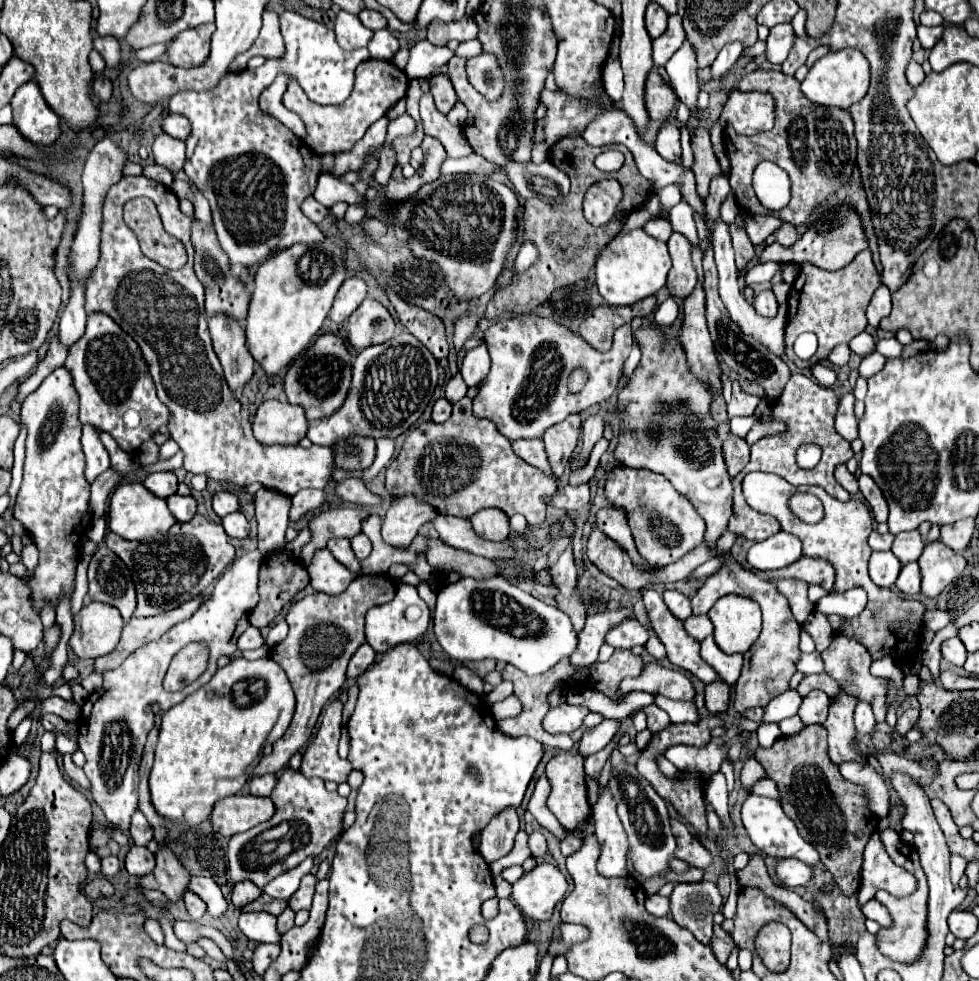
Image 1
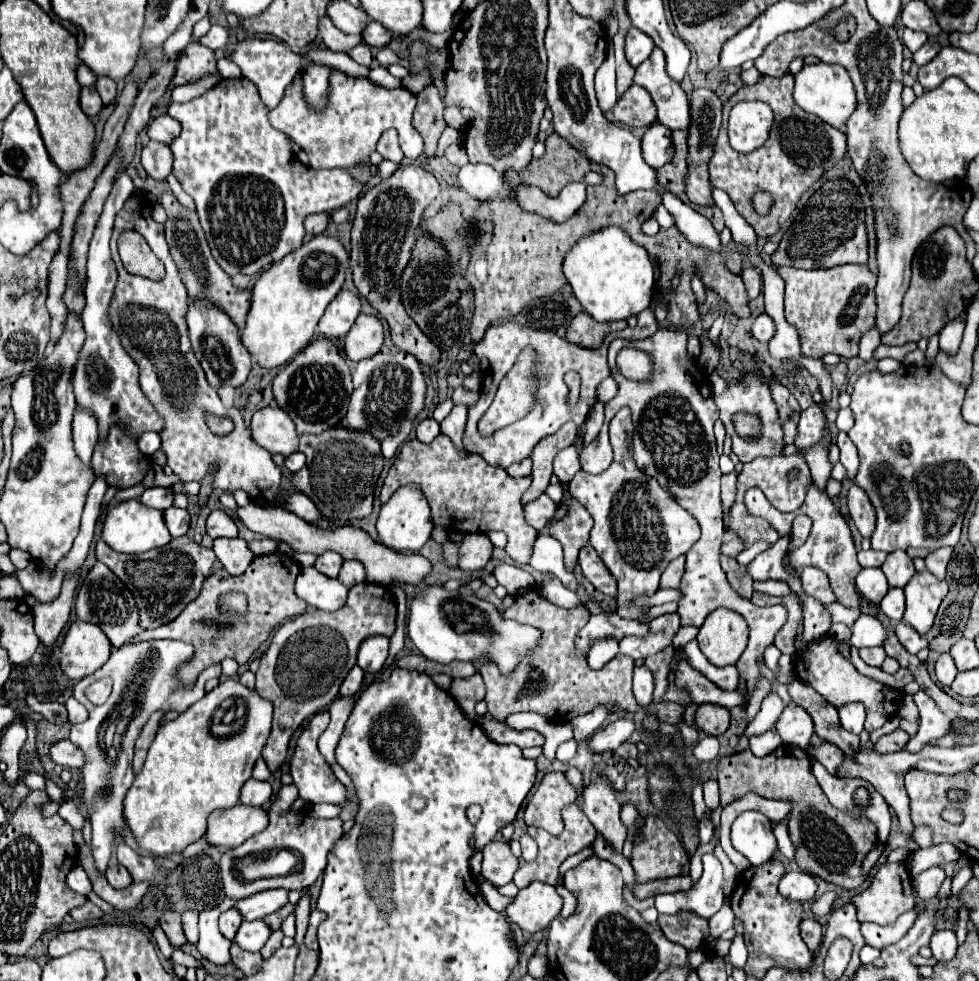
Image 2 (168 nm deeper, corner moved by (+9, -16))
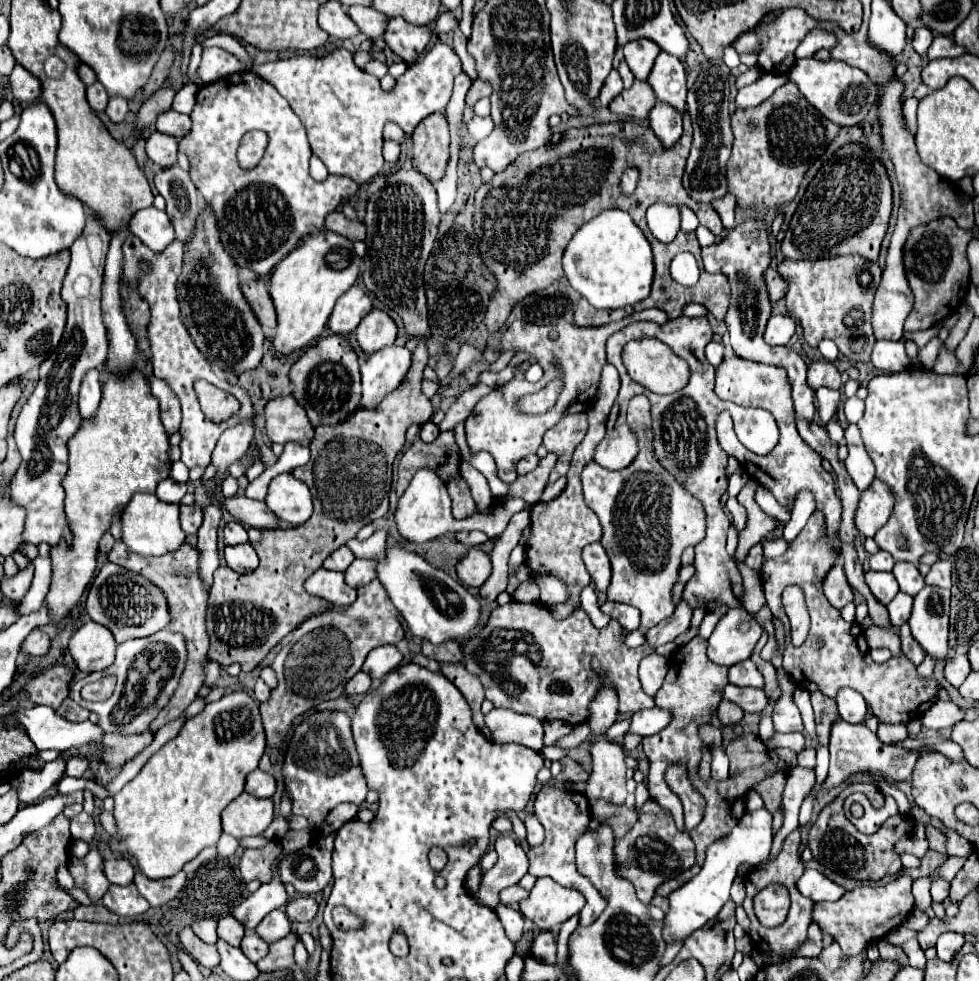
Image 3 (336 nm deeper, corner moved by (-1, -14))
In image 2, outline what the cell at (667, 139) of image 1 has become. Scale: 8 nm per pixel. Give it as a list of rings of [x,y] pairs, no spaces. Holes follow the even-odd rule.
[[[654,122],[648,126],[646,134],[642,136],[642,154],[648,166],[660,168],[672,160],[674,146],[672,146],[670,134],[672,130],[660,122]]]

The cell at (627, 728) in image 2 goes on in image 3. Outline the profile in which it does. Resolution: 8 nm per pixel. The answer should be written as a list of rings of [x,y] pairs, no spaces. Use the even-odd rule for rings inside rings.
[[[650,708],[650,710],[640,710],[632,714],[630,718],[630,728],[628,734],[638,734],[638,736],[650,736],[660,732],[668,722],[670,722],[670,712],[662,708]]]

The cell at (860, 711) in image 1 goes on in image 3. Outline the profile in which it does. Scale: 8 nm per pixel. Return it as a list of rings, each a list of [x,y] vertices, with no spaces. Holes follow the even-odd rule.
[[[852,688],[840,690],[836,696],[838,702],[838,710],[842,720],[850,722],[850,724],[860,724],[866,720],[868,716],[868,704],[864,702],[864,696]]]

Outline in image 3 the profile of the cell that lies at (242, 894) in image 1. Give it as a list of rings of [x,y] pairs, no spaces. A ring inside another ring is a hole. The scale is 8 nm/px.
[[[230,914],[218,922],[218,938],[226,940],[230,946],[240,946],[242,936],[244,936],[244,924],[236,922],[236,918],[230,918]]]

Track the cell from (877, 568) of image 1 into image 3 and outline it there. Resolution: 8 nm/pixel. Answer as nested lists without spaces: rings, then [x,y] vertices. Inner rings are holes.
[[[866,572],[866,584],[870,586],[872,594],[882,602],[888,604],[898,594],[898,582],[892,572]]]

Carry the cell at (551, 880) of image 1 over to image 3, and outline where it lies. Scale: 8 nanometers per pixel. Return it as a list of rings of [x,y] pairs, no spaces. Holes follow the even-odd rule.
[[[538,878],[530,896],[520,902],[520,912],[540,930],[552,930],[584,908],[586,900],[580,892],[564,888],[552,878]]]

